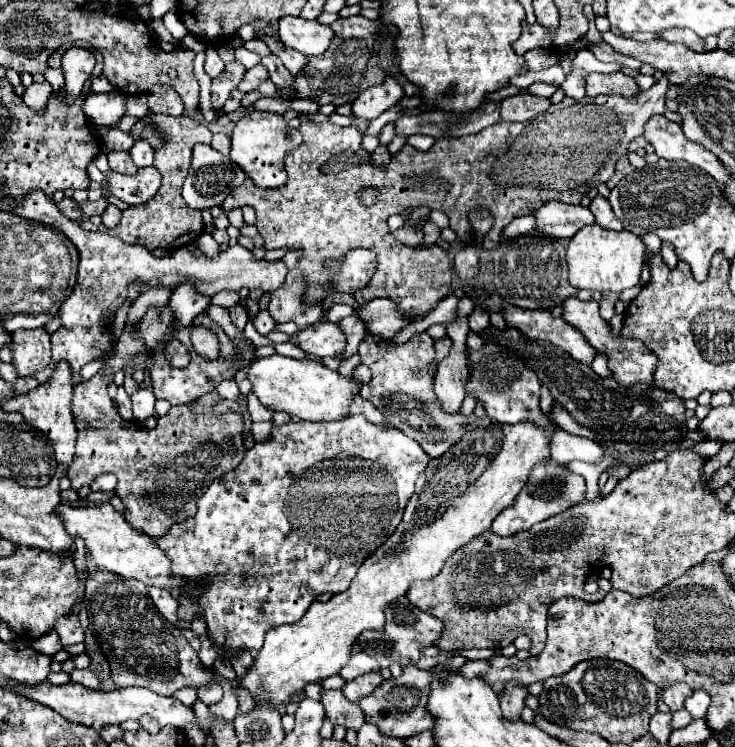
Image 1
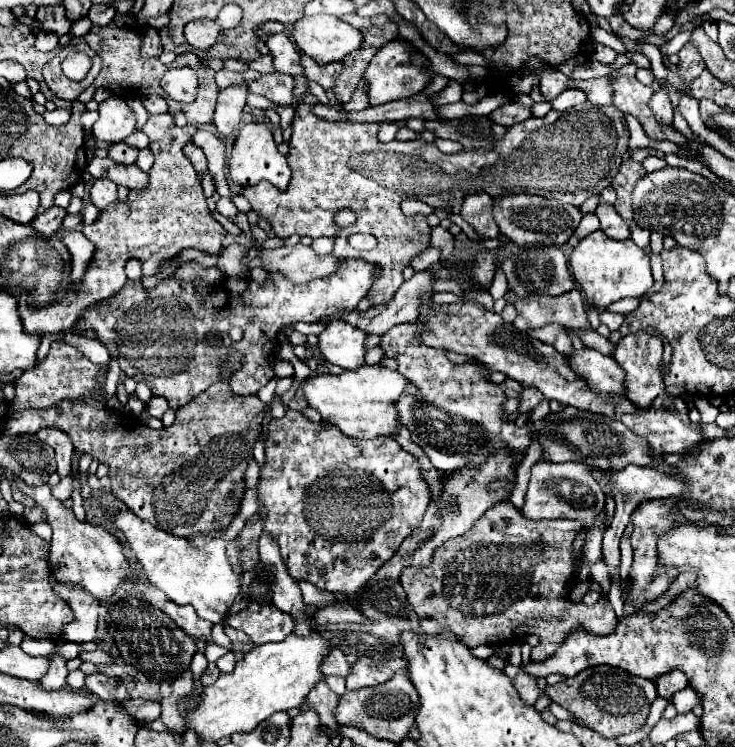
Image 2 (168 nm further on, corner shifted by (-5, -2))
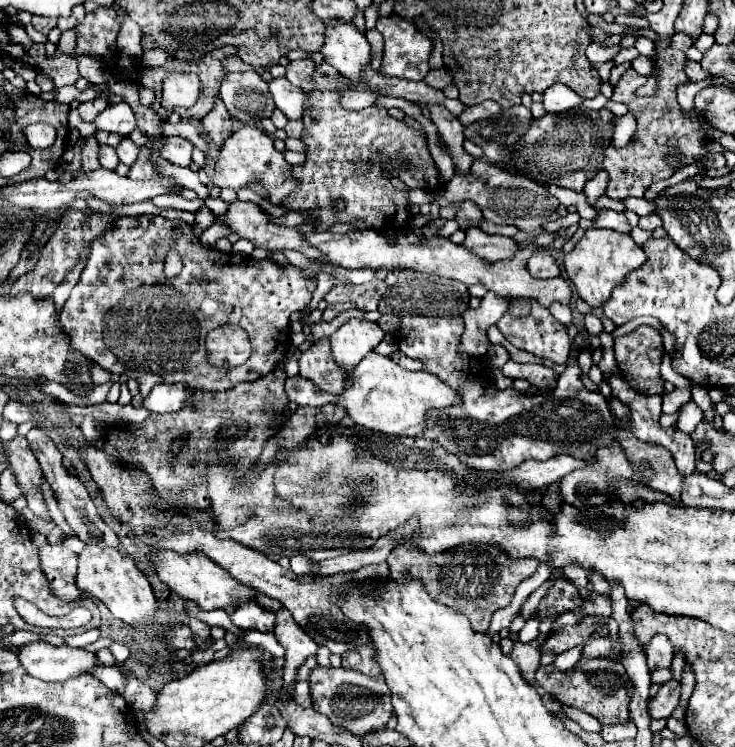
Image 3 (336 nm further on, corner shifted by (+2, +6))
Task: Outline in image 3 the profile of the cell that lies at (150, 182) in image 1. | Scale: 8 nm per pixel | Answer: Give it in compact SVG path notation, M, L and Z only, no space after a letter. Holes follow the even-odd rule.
M100 146L100 152L98 152L98 162L108 168L108 170L114 170L118 166L118 156L116 156L116 150L112 146Z

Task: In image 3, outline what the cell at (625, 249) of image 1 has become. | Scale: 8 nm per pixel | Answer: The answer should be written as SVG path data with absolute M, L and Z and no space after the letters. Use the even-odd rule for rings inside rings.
M588 228L584 236L576 242L574 250L566 254L564 258L564 268L568 278L574 282L580 298L590 306L598 308L602 306L612 290L624 282L624 276L636 268L640 268L646 260L646 254L642 246L638 246L630 234L622 234L616 230L598 230L598 228Z

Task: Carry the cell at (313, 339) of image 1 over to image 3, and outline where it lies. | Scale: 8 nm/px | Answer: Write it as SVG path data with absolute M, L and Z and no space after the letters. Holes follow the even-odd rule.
M350 318L330 336L332 354L342 366L344 379L368 352L382 342L382 338L384 330L378 322L368 322L364 318Z

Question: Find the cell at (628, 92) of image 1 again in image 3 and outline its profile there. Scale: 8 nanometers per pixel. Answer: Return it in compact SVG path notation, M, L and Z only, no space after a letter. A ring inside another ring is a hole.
M666 48L654 56L657 63L661 63L661 78L656 86L656 96L652 98L640 98L636 96L636 90L646 84L646 76L636 74L634 70L626 70L614 88L614 102L622 102L628 106L628 110L636 116L638 128L636 128L636 140L632 144L626 144L624 148L614 148L612 144L604 152L604 168L610 176L606 196L614 200L624 200L630 196L642 198L646 188L662 178L668 178L674 174L678 166L692 164L694 160L706 156L706 144L710 144L710 136L706 134L708 120L700 112L682 112L676 102L676 88L680 84L686 84L688 78L684 74L684 62L686 56L682 50ZM648 120L648 122L646 122ZM672 148L680 152L680 156L672 154ZM666 156L678 158L678 166L672 166L666 162Z

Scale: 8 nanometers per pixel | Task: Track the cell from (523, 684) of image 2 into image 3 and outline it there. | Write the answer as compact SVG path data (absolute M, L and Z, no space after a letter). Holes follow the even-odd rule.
M538 636L536 640L532 642L520 642L520 640L512 640L512 638L500 638L500 644L502 648L512 656L512 660L520 666L524 678L536 686L536 680L534 680L534 674L540 666L540 656L544 652L544 644L546 644L546 638Z

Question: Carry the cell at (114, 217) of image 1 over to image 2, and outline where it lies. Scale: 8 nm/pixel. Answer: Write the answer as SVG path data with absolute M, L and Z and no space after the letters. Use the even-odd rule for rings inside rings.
M95 180L91 186L91 202L103 212L117 200L117 186L107 180Z

